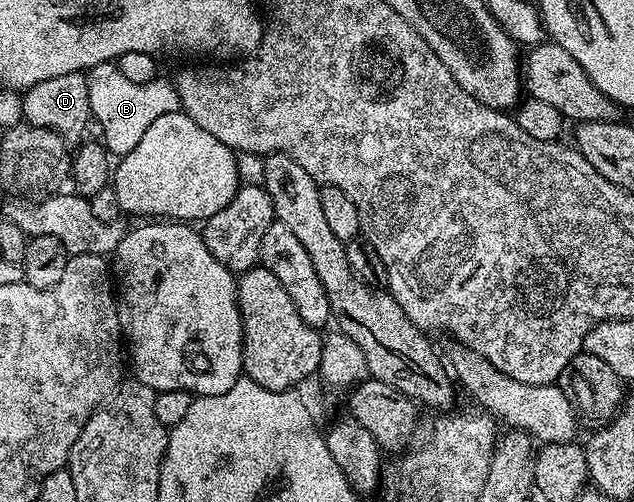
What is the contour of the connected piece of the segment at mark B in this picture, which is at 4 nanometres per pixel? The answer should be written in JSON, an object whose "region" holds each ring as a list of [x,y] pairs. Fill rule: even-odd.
{"region":[[[113,62],[90,68],[86,75],[90,113],[93,122],[102,126],[100,139],[111,156],[121,157],[132,153],[152,121],[164,117],[164,113],[179,110],[177,86],[173,82],[165,83],[162,79],[157,77],[147,84],[136,84],[128,81]]]}

